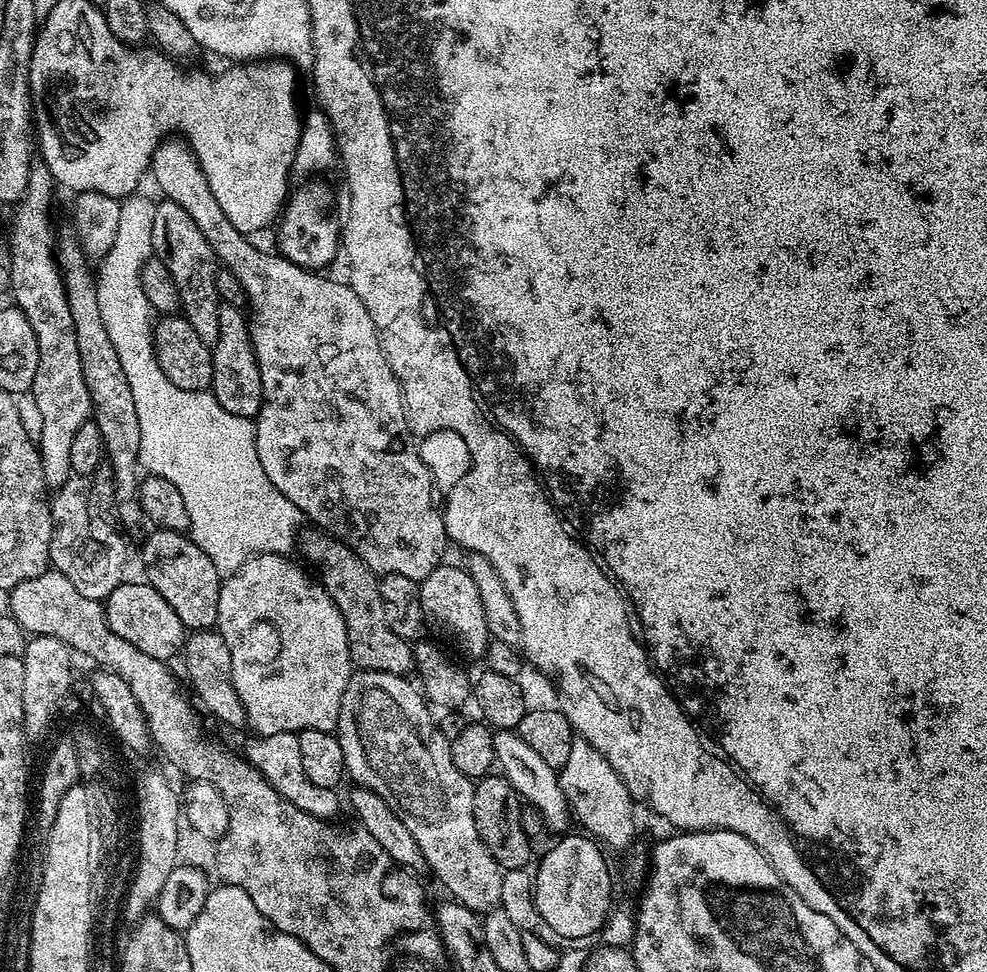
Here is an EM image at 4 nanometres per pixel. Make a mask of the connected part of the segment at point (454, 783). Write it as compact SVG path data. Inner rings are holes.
M353 671L346 694L342 694L340 717L334 729L340 737L344 767L359 787L373 791L396 812L421 848L427 867L432 867L441 886L452 895L449 897L474 913L487 914L500 903L503 878L500 865L486 850L474 822L474 784L454 766L451 743L442 736L423 691L410 681L385 672Z

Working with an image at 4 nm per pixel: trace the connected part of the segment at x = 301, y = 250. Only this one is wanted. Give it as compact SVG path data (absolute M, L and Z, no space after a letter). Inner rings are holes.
M312 184L309 188L300 188L291 193L282 215L280 224L279 255L299 268L320 270L323 264L331 262L342 248L342 224L328 211L332 208L332 196L324 184Z

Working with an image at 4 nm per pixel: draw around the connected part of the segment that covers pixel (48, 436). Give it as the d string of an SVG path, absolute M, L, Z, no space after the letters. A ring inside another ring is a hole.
M42 162L33 163L26 190L15 205L16 213L12 216L12 256L10 255L10 293L15 307L26 314L30 322L30 330L34 330L34 338L38 342L38 374L34 374L34 382L30 389L30 397L36 403L36 412L40 415L40 436L38 447L44 483L49 489L57 490L72 477L70 466L70 445L74 443L74 434L79 428L89 423L92 415L90 392L86 390L86 382L82 378L82 362L78 358L78 342L74 338L74 326L70 318L70 306L64 293L64 279L56 260L57 237L52 232L52 216L48 211L52 208L52 188L54 181L50 170Z

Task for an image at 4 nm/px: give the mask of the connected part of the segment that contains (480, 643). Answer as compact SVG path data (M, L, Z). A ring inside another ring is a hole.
M441 562L424 580L419 581L420 601L424 611L424 619L429 625L437 624L450 639L456 643L456 648L464 656L483 657L487 653L490 637L486 626L486 610L482 610L482 598L478 595L478 586L474 586L474 578L470 578L467 567Z

